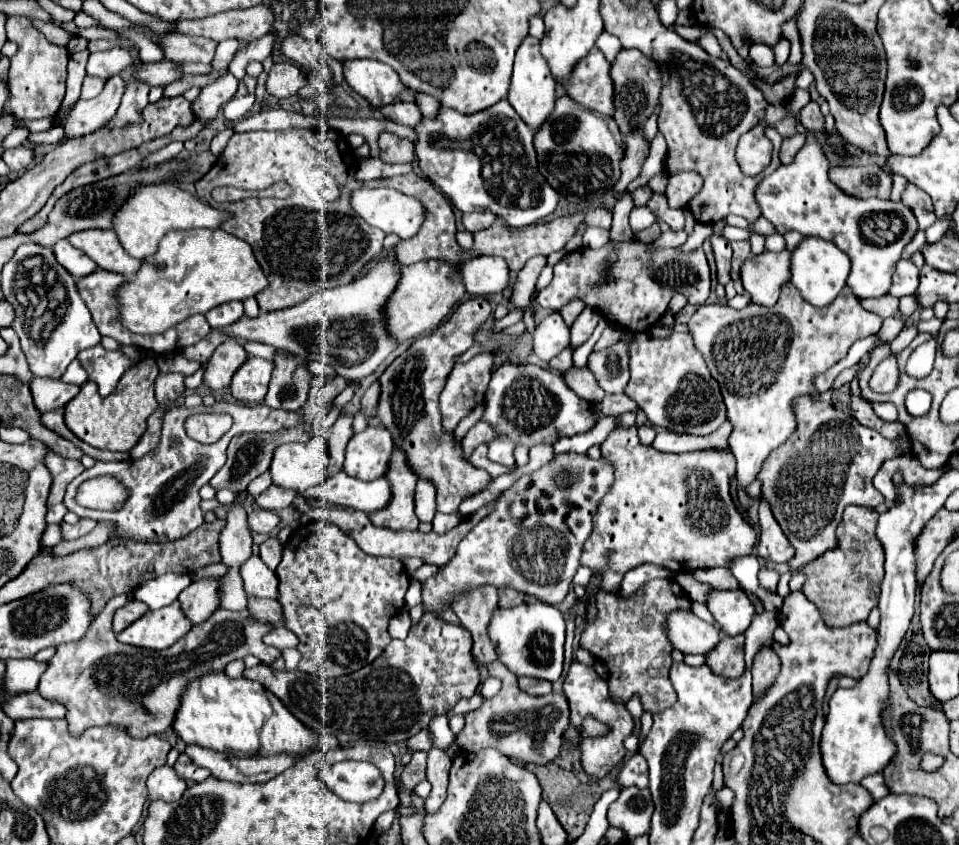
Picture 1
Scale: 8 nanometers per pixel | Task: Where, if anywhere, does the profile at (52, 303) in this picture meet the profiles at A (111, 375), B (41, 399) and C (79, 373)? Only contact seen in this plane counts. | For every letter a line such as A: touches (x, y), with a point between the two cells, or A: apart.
A: touches (86, 347)
B: touches (47, 377)
C: touches (67, 366)

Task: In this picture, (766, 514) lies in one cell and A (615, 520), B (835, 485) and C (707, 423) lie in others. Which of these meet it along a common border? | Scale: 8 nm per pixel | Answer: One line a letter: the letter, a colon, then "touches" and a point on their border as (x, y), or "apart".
A: touches (756, 540)
B: touches (780, 528)
C: apart

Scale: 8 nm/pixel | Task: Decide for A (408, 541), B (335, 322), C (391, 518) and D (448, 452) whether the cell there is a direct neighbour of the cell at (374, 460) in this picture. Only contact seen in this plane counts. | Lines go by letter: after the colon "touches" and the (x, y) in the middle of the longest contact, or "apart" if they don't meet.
A: apart
B: apart
C: touches (388, 460)
D: touches (390, 434)

